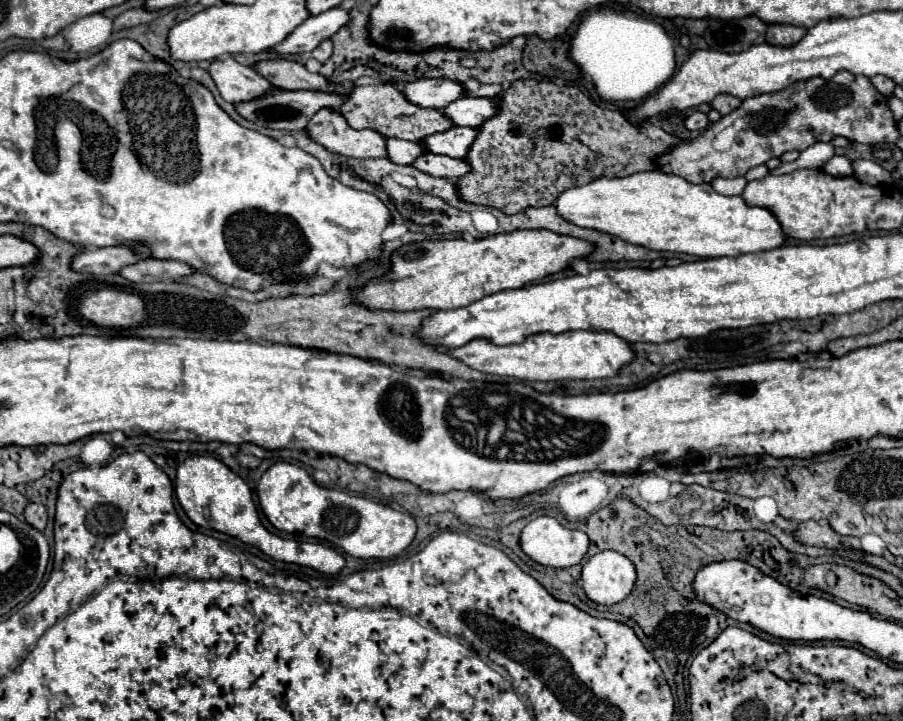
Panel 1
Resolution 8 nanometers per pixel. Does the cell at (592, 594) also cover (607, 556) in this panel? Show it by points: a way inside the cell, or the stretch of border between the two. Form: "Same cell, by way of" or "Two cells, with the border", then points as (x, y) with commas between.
Same cell, by way of (601, 590)

